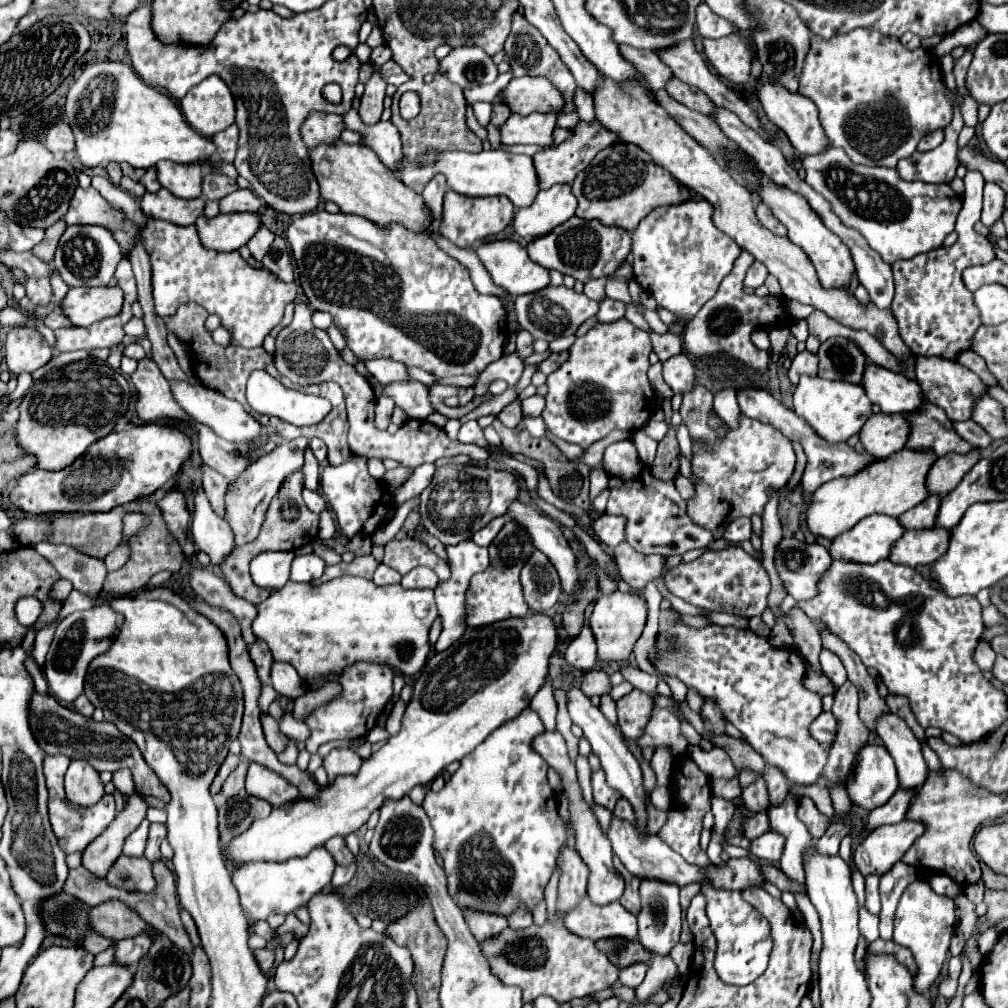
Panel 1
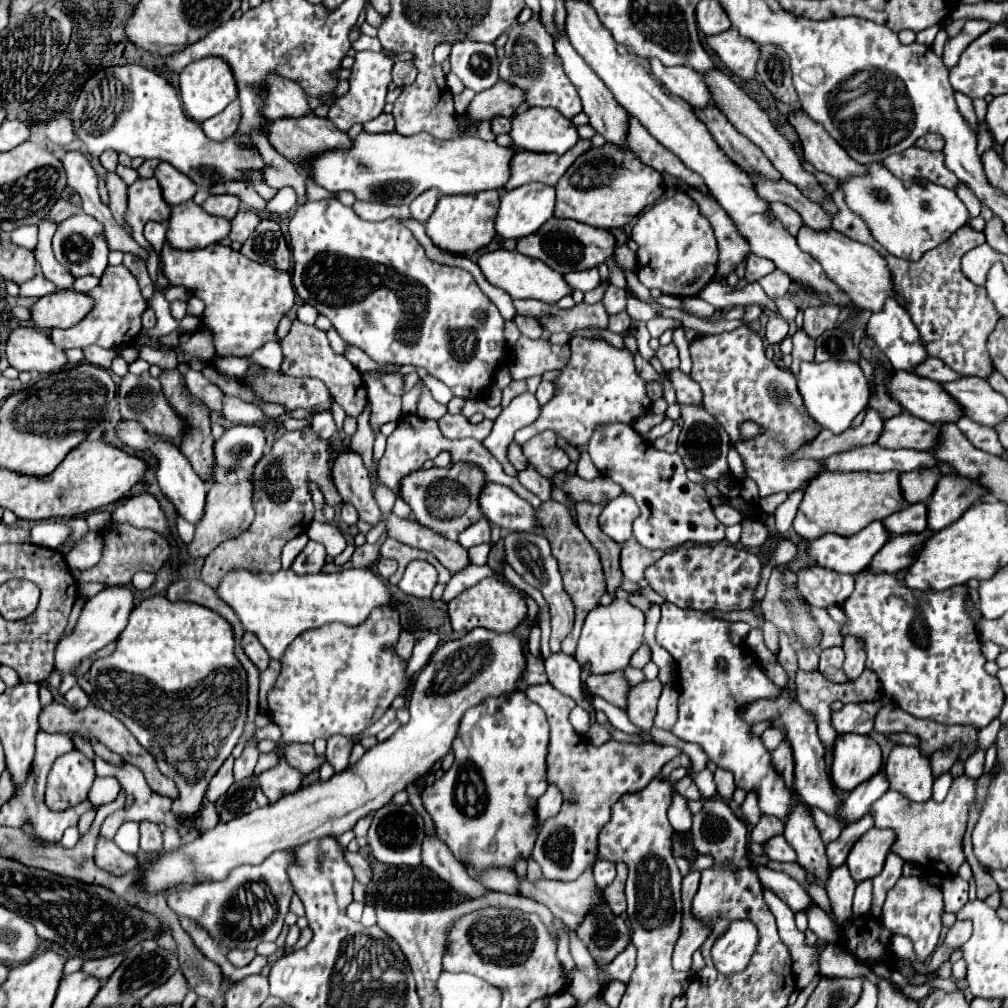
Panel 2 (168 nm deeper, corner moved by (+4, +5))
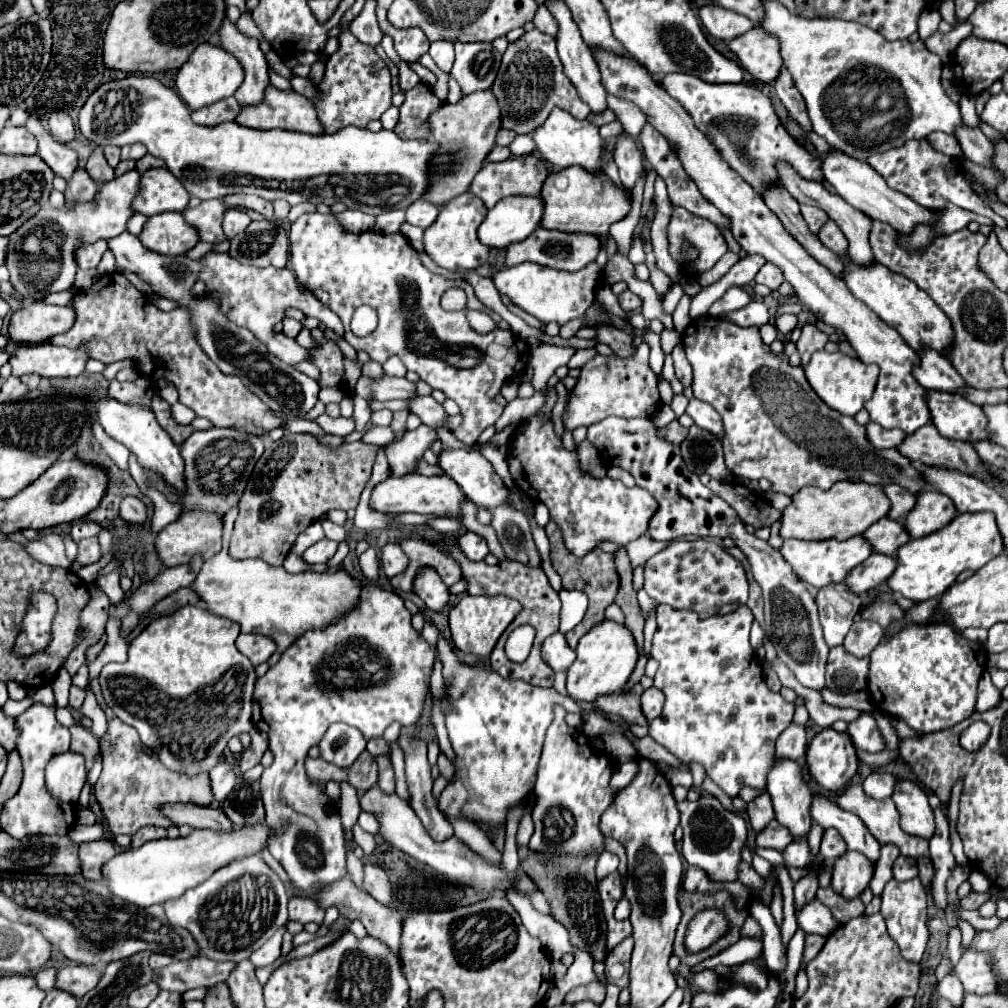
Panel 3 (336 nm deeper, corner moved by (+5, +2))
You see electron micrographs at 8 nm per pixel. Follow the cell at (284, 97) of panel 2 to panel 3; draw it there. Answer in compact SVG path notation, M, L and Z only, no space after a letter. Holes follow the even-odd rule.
M224 18L224 26L218 34L222 38L222 48L236 56L244 68L244 82L236 90L234 98L240 102L240 106L260 104L264 100L266 88L270 86L270 70L260 42L240 34L228 18Z

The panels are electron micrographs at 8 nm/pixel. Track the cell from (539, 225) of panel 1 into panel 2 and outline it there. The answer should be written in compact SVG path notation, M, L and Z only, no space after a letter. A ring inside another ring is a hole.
M527 183L501 195L495 231L503 239L521 239L535 233L555 211L555 187Z

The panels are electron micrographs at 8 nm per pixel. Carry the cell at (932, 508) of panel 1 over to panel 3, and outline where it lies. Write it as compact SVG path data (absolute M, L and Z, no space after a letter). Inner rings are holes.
M880 518L880 522L872 524L864 532L864 536L868 538L868 542L872 542L872 546L876 546L876 552L888 556L894 556L900 546L912 540L906 526L892 518Z

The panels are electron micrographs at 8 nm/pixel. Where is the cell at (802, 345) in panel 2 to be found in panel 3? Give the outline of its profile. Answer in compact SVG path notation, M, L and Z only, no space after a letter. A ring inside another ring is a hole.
M806 324L802 328L802 334L800 334L800 340L796 342L796 350L802 358L802 368L810 362L810 356L814 352L822 352L824 350L824 344L828 342L828 336L824 332L820 332L814 324Z

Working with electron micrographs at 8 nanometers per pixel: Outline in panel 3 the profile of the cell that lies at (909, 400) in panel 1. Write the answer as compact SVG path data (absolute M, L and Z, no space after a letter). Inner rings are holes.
M928 390L926 404L932 416L932 424L946 438L956 438L956 440L988 438L986 432L988 420L982 408L968 402L966 398L942 390Z

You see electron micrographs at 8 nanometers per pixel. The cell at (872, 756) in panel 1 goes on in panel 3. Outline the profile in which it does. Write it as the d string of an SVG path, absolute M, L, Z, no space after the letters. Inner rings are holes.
M832 728L814 736L806 750L806 764L812 778L824 790L844 790L858 774L858 754L846 732Z

